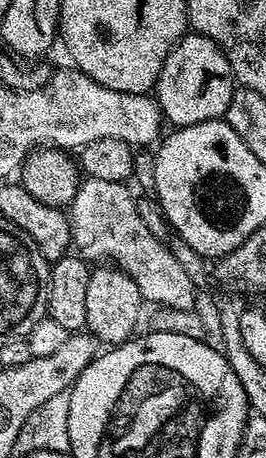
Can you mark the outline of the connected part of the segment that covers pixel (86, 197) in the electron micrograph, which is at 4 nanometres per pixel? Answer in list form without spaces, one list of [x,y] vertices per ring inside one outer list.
[[[85,178],[75,192],[75,200],[67,208],[69,228],[73,231],[72,245],[80,257],[93,264],[108,260],[117,266],[139,288],[146,303],[153,302],[154,307],[194,309],[198,304],[197,290],[193,287],[193,278],[185,271],[185,266],[172,254],[166,243],[160,242],[143,224],[139,217],[137,198],[123,182],[95,180]]]

